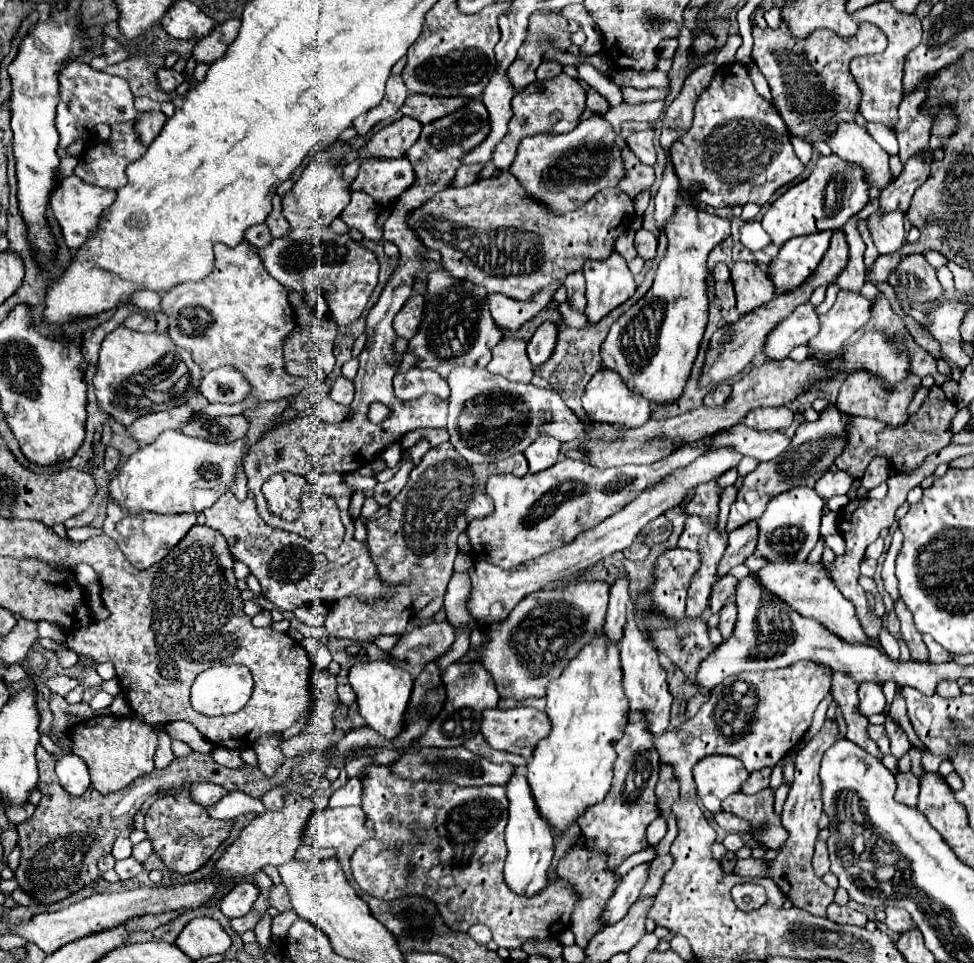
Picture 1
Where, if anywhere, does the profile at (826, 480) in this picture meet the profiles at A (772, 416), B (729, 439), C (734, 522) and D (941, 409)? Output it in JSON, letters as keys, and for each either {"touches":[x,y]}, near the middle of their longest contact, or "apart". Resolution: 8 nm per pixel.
{"A":"apart","B":"apart","C":{"touches":[818,478]},"D":{"touches":[849,472]}}

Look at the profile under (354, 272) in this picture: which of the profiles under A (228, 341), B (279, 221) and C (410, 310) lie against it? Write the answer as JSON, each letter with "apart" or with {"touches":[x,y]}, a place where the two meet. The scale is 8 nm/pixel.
{"A":{"touches":[269,273]},"B":{"touches":[286,219]},"C":"apart"}

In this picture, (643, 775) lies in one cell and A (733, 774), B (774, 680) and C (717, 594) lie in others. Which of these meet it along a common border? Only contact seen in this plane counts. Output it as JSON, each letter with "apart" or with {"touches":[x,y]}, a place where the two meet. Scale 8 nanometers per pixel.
{"A":"apart","B":{"touches":[655,751]},"C":"apart"}

